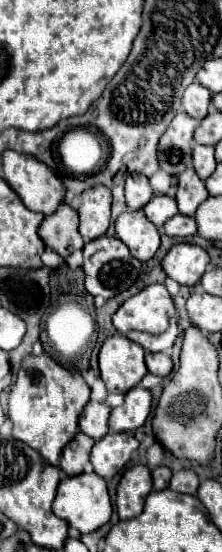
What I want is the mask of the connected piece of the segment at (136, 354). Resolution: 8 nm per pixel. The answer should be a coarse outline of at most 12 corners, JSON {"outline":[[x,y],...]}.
{"outline":[[120,334],[104,340],[98,366],[108,392],[138,386],[144,350]]}

